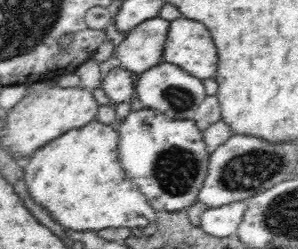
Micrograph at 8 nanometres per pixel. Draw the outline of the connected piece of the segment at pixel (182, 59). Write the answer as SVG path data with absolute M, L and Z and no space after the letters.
M180 18L172 21L165 62L171 62L200 79L216 79L220 75L220 52L214 34L198 20Z

